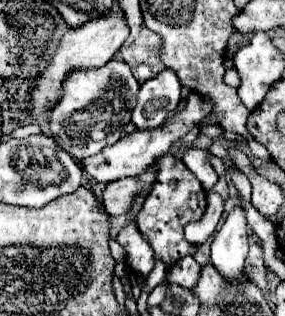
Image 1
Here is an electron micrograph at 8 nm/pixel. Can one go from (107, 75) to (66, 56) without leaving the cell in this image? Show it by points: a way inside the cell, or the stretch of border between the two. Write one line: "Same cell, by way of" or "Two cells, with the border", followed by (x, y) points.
Two cells, with the border (50, 110), (61, 98), (62, 82), (66, 74), (75, 69), (102, 67), (113, 60)

